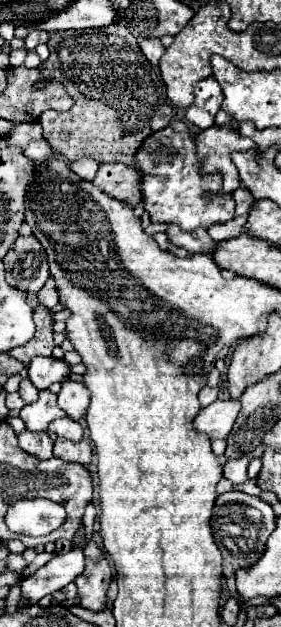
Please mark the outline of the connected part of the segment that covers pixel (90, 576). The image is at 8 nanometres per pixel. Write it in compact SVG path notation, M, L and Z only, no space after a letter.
M102 555L102 559L86 559L86 569L76 577L78 605L90 611L100 611L106 605L106 591L112 581L112 567Z

